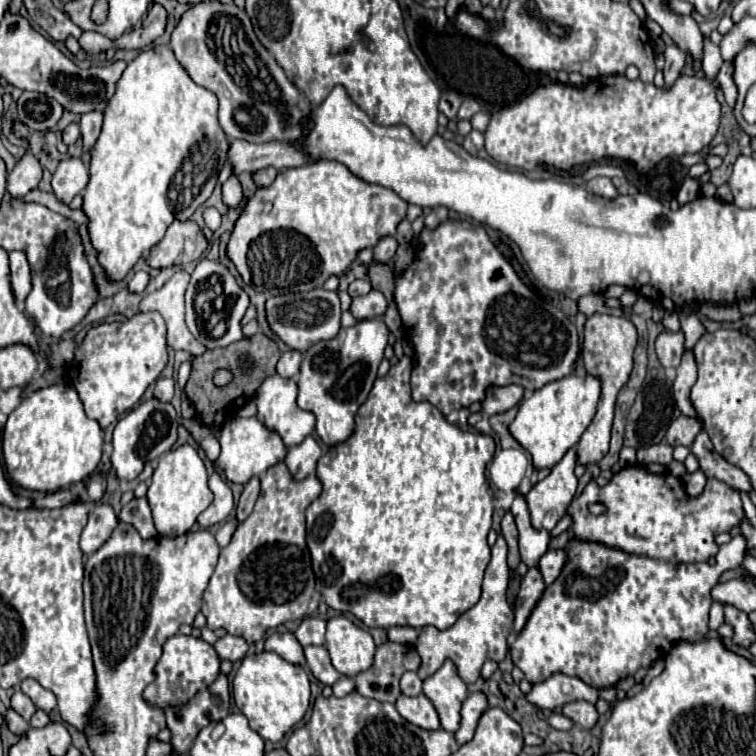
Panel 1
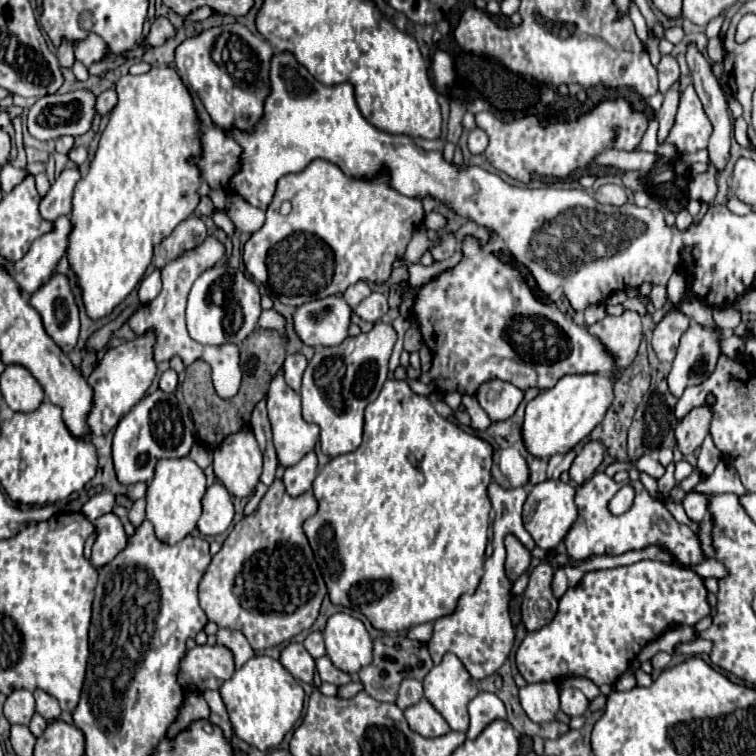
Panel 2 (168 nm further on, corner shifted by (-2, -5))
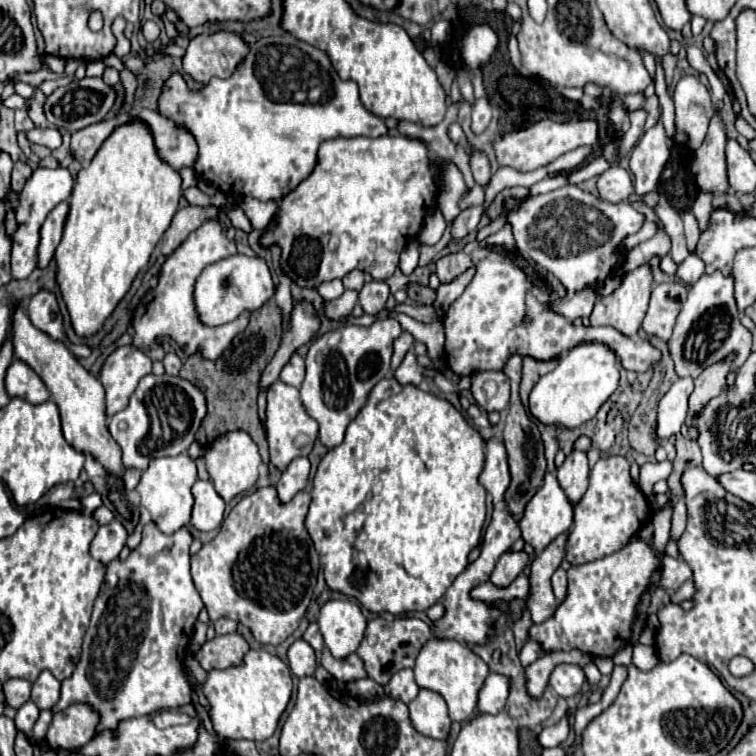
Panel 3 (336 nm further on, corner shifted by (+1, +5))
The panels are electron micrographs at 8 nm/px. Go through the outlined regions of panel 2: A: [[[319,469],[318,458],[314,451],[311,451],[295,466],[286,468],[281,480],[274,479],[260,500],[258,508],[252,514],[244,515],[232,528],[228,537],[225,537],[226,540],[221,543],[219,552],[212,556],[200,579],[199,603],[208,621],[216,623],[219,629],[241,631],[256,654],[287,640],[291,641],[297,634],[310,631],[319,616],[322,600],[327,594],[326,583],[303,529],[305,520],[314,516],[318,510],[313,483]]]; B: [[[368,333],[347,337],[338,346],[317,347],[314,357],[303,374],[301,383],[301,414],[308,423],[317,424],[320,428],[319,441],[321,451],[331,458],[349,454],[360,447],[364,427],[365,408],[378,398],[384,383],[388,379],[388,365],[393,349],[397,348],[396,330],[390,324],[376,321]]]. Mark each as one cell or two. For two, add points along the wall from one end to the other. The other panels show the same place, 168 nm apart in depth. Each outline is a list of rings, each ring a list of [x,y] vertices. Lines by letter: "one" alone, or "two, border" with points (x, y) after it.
A: two, border (281, 479), (285, 491), (293, 497), (304, 491), (312, 491)
B: one

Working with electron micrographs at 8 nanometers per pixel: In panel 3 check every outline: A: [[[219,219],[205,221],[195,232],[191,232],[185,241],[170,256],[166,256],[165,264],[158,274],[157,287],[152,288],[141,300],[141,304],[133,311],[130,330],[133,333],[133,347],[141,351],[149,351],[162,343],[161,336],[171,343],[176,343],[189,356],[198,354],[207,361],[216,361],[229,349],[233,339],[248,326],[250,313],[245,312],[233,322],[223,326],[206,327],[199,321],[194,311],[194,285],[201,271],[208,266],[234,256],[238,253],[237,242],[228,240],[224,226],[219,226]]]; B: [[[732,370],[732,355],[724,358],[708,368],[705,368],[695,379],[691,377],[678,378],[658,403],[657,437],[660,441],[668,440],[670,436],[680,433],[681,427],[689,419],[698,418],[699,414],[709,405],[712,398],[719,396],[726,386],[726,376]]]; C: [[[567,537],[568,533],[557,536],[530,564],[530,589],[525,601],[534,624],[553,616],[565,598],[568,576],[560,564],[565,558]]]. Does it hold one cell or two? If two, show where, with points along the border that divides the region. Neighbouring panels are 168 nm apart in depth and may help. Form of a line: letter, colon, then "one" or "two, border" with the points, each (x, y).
A: one
B: two, border (694, 379), (692, 391), (687, 399), (687, 416), (689, 418)
C: two, border (559, 566), (551, 577), (552, 592), (558, 602)

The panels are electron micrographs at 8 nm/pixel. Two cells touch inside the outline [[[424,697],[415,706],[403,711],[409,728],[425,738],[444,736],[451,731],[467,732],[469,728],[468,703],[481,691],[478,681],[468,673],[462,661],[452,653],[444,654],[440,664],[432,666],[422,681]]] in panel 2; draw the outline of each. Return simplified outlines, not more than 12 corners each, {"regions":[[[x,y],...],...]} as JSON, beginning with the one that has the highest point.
{"regions":[[[452,653],[422,681],[451,731],[467,732],[478,681]],[[425,697],[404,710],[409,728],[425,738],[451,732]]]}

